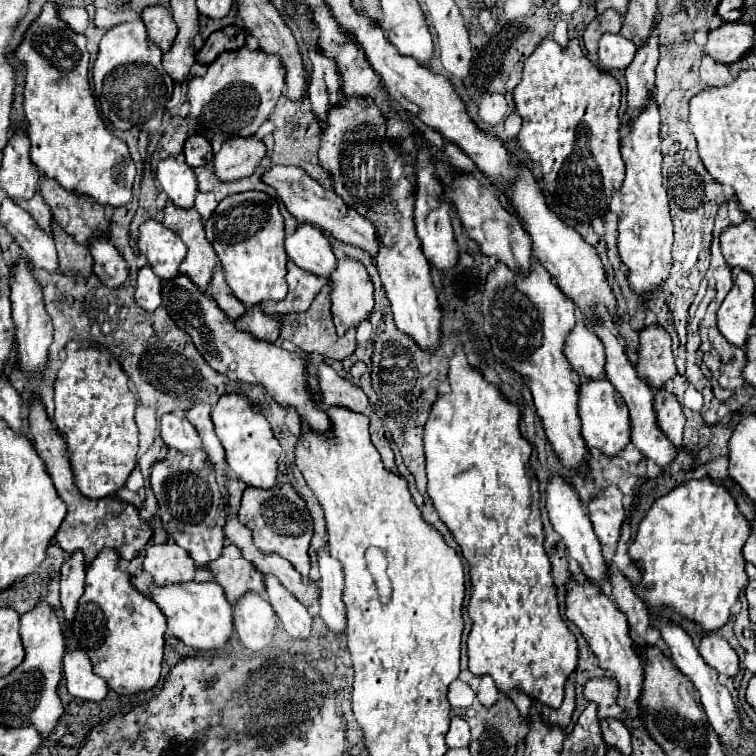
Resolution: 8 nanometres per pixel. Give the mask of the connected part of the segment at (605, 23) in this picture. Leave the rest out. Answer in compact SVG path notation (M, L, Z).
M606 10L604 14L596 16L588 24L588 28L586 28L584 36L582 36L586 50L590 54L596 54L598 52L598 40L600 40L600 36L606 34L606 32L620 32L620 26L622 26L622 16L618 12L614 12L614 10Z

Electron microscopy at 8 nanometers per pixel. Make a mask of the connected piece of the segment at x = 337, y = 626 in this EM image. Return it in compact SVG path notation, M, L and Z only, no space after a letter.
M328 548L318 550L318 564L320 564L320 616L322 620L334 630L346 630L346 606L342 602L344 592L344 572L342 564L328 554Z

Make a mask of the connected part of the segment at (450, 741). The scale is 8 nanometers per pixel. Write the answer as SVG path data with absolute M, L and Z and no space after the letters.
M454 716L450 722L450 730L446 734L446 744L450 748L468 748L470 746L470 728L466 720Z

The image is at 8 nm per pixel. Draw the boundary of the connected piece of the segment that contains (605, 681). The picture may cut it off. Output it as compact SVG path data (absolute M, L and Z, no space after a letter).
M592 678L584 686L584 696L598 704L600 718L618 718L626 722L624 708L618 706L618 682L612 678Z

